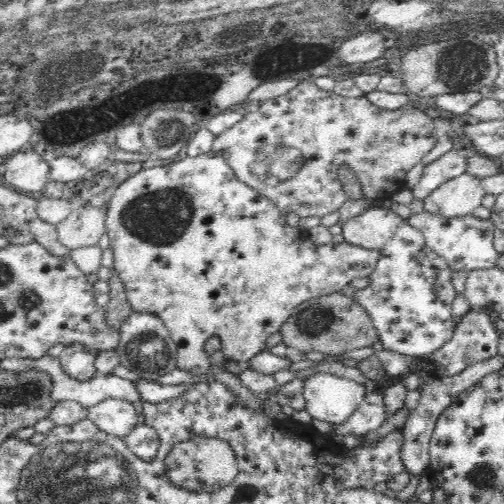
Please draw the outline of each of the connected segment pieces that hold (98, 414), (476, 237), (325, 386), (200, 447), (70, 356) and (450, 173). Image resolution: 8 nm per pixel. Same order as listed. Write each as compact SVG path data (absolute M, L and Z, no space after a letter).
M110 398L88 410L87 418L110 436L124 438L138 426L138 415L128 400Z
M426 211L413 213L408 220L413 227L422 232L425 244L442 256L452 271L466 271L493 268L499 258L493 244L493 232L497 226L492 219L478 219L472 214L458 218L446 218Z
M320 372L304 380L305 410L311 418L331 422L346 422L370 391L354 380Z
M216 436L194 437L176 444L166 456L165 465L170 481L176 486L208 492L222 490L232 484L240 467L232 446Z
M80 342L61 347L58 357L64 371L72 378L85 381L98 376L95 367L96 355Z
M451 149L438 159L427 164L418 182L411 189L418 200L426 200L438 186L466 173L468 157L460 154L462 149Z

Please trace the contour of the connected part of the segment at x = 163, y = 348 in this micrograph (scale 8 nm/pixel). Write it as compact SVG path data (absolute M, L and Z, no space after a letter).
M133 311L120 330L120 340L116 351L122 366L139 376L157 379L161 375L170 374L176 367L176 354L178 354L176 348L176 343L172 342L170 331L167 330L160 318L152 314L134 313Z

